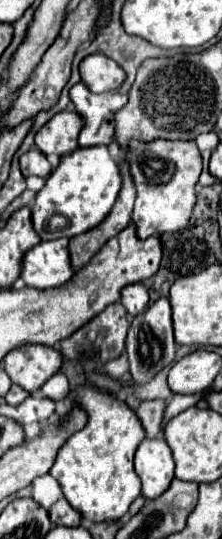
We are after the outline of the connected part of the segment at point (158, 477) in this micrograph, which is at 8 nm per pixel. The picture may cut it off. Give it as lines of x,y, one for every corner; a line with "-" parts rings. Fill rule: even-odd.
144,439
134,455
134,469
142,479
146,499
160,497
174,479
174,459
164,439

